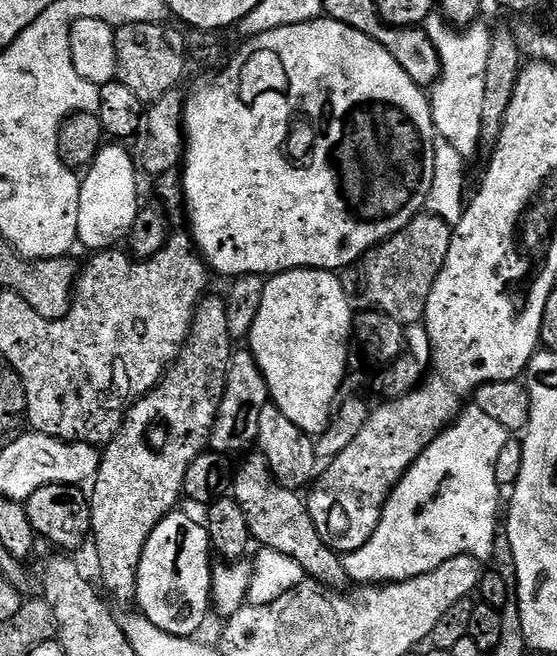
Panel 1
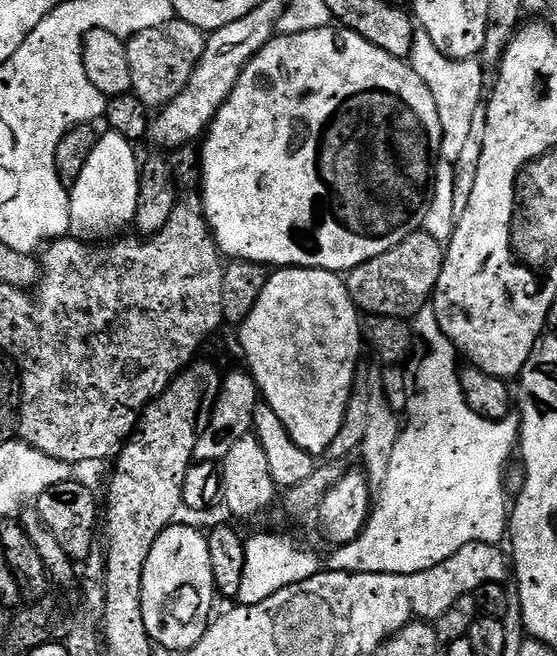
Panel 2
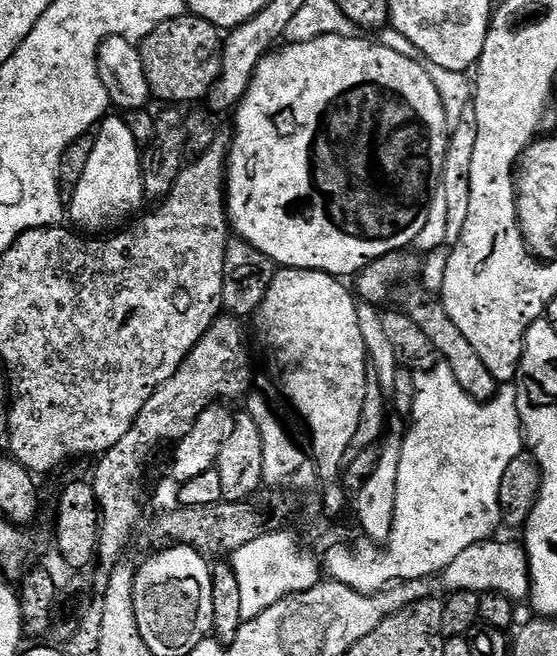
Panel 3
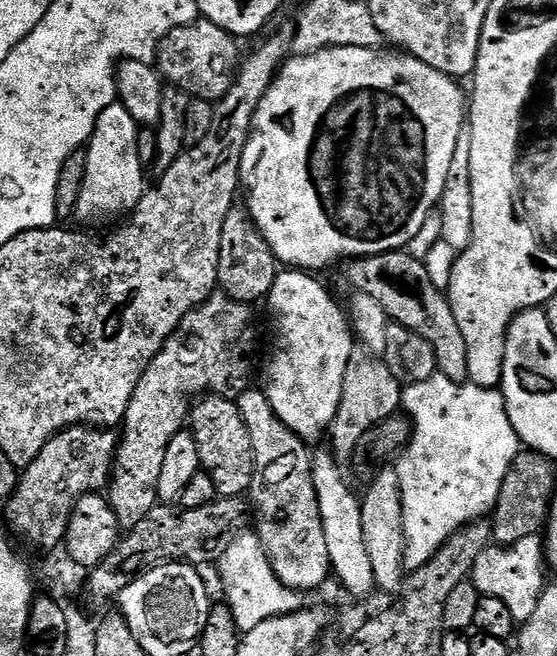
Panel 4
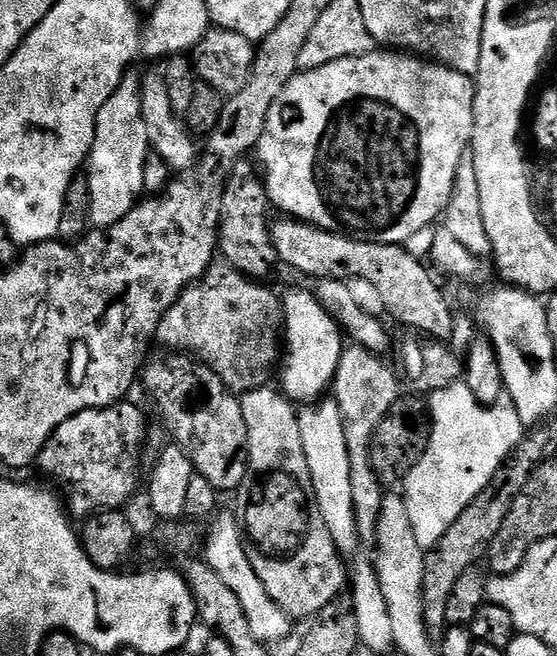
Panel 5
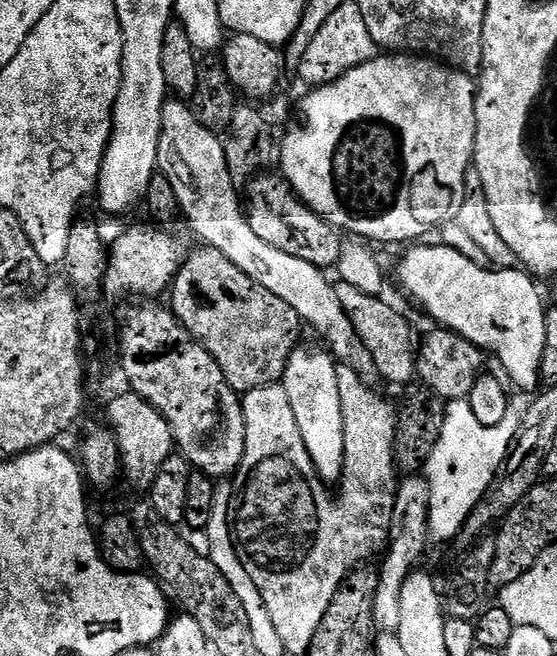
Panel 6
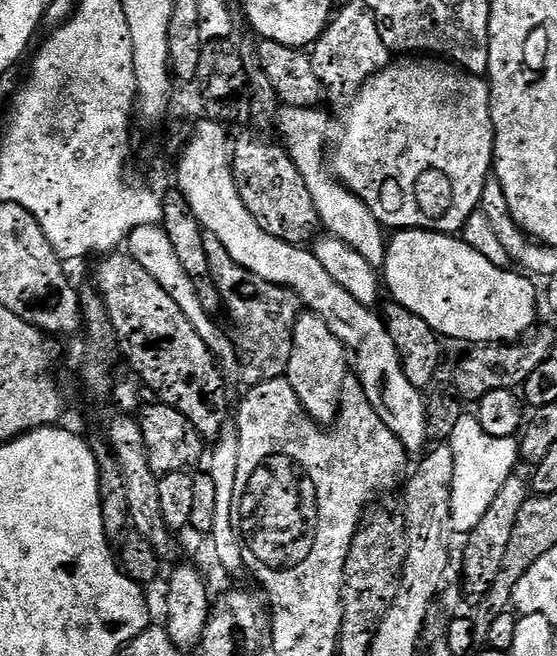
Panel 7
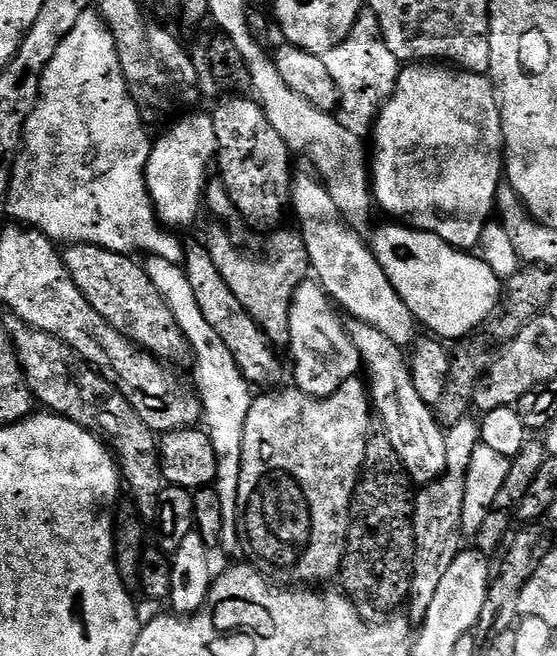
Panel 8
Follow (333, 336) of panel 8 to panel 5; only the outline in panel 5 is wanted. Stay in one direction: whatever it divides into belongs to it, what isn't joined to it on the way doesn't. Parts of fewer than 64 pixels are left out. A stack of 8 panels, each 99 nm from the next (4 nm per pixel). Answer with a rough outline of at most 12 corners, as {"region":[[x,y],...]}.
{"region":[[335,399],[299,413],[314,498],[336,549],[362,548],[352,449]]}

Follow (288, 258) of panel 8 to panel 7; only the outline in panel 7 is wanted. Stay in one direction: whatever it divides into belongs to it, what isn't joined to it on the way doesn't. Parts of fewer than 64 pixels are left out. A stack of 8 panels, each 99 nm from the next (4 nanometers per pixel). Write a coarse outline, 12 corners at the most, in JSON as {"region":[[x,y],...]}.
{"region":[[222,250],[208,276],[249,385],[287,373],[298,301]]}

